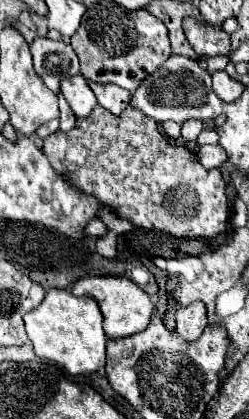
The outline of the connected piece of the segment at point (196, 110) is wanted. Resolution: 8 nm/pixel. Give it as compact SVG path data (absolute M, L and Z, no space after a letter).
M171 54L165 60L163 68L149 74L147 80L143 80L139 88L131 92L131 106L159 124L165 120L183 124L185 120L191 120L191 118L201 122L215 120L221 104L223 102L219 102L217 94L211 88L211 74L205 68L201 68L197 60L177 56L177 54Z

